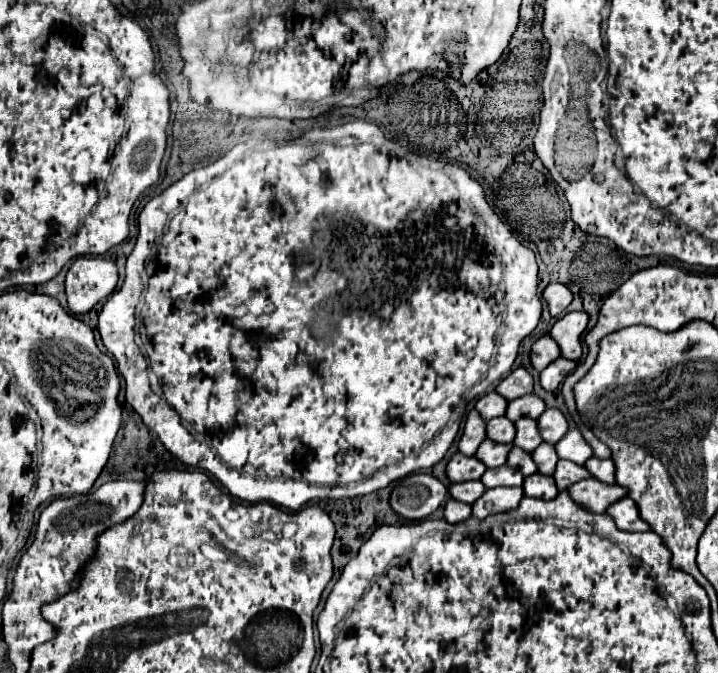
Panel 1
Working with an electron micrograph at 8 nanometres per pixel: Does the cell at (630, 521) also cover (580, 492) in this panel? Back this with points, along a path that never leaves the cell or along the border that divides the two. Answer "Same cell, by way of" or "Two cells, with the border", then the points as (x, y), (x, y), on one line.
Two cells, with the border (607, 513), (607, 511), (609, 511), (609, 507), (613, 507), (615, 503), (618, 503), (620, 500), (625, 499), (626, 496), (629, 496)

